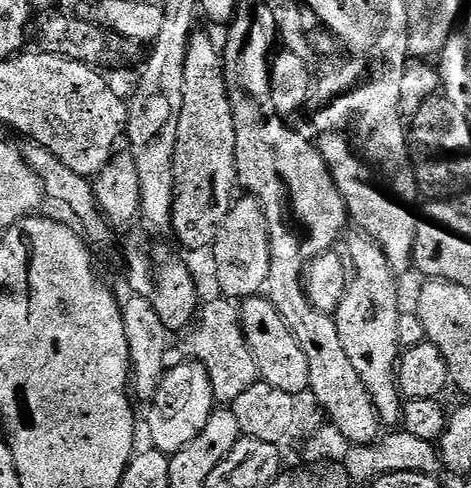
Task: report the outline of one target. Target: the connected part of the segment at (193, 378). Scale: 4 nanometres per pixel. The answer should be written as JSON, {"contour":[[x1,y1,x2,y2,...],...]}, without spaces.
{"contour":[[188,359,164,373,157,382,156,411,158,417,152,423,153,446,167,455,181,452,189,442,198,437,206,427,216,407,216,398,207,368]]}

